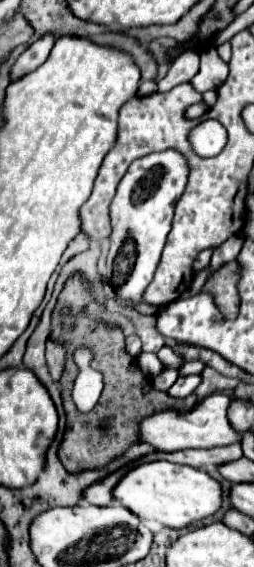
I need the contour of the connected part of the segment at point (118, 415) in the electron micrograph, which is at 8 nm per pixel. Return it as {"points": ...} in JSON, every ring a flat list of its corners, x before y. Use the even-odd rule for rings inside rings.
{"points":[[84,316,84,322,80,324,78,330,72,332,62,332,64,336,58,336,62,332,60,328,52,328,50,340,64,344,66,346,66,370,60,378,62,384,62,402,64,402,64,412,66,412,66,432,58,448,58,458,70,472,80,472,84,468,100,468,108,464,112,458,120,456,124,450,128,450,134,442,138,442,138,420,144,416,154,414,156,410,164,408,178,408,178,410,190,410,198,398,192,394,188,398,170,398,166,392,158,392,152,388,150,380,140,372,138,360,130,356,124,348,124,334,118,326,110,326,102,320,94,320],[78,346,90,346,94,350,94,360,92,368,98,370,104,376,104,392,98,400,98,404,88,412,82,414,76,410,72,404,72,384,78,376,78,368,72,362,72,350]]}

